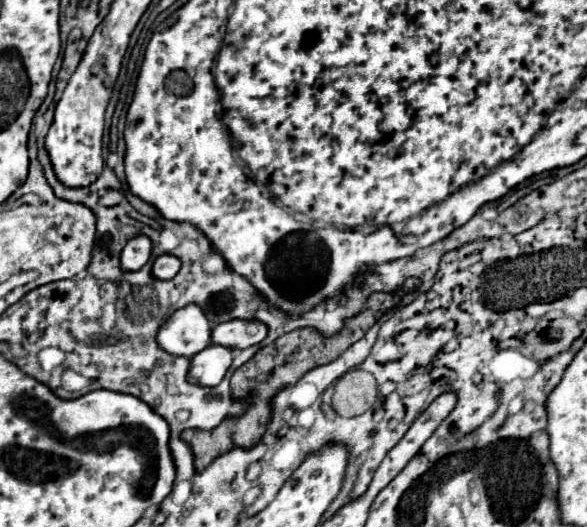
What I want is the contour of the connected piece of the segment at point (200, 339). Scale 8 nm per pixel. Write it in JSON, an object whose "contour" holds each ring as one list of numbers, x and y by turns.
{"contour":[[186,305,174,311,158,331,158,345,180,357,194,357,210,345,210,323,200,307]]}

